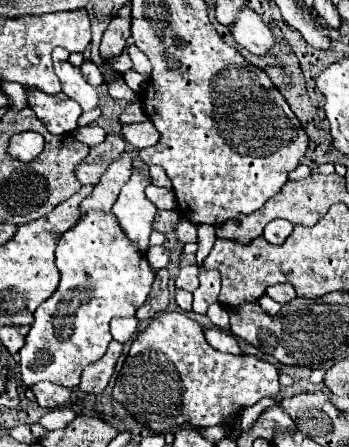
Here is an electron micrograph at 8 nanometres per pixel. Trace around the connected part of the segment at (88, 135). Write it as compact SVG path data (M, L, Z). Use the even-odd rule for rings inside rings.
M98 126L79 127L73 134L79 142L88 145L89 148L96 146L104 140L106 132Z

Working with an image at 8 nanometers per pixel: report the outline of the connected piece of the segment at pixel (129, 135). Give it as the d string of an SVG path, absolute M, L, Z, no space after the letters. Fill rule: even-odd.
M150 120L142 122L142 124L126 124L122 126L122 136L128 144L144 148L144 146L154 146L160 138L158 130L154 128L154 124Z

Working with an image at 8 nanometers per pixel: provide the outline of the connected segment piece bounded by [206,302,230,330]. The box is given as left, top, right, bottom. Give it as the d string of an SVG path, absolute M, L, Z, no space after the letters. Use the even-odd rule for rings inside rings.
M218 302L208 308L206 316L212 320L212 324L216 324L216 326L220 326L220 328L224 328L224 330L230 328L230 326L228 326L228 312L226 312Z

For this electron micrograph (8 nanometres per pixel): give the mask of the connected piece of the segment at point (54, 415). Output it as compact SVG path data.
M68 408L64 410L52 410L48 414L44 414L40 418L40 424L46 428L46 430L60 430L60 428L66 428L72 420L76 418L76 414Z

